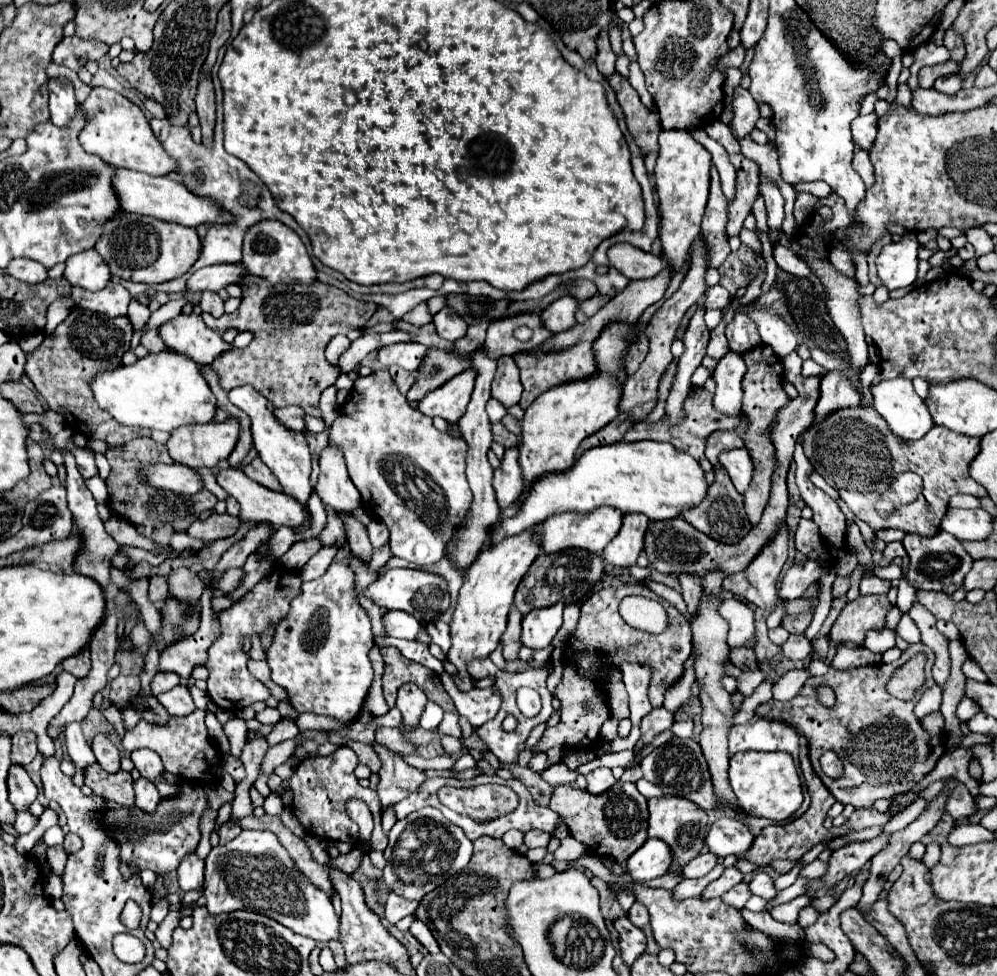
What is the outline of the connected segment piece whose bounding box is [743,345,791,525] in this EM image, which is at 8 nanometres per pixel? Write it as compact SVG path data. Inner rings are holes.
M757 345L749 351L743 353L743 359L747 363L747 373L743 381L743 415L747 417L747 431L745 431L745 449L749 451L749 457L753 459L755 471L753 471L753 481L749 489L743 493L745 497L745 511L751 521L751 525L757 525L763 509L769 501L769 491L771 491L771 475L775 471L775 447L769 439L769 427L777 419L779 409L783 409L791 399L783 391L783 361L773 353L769 345Z

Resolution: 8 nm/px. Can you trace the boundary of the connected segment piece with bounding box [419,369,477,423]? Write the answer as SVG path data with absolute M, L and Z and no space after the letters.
M467 369L455 375L451 381L431 391L419 403L419 411L429 417L441 417L449 423L457 423L467 411L467 403L473 393L475 377L477 377L475 369Z

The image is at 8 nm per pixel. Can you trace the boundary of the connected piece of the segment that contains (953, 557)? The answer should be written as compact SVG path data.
M939 531L933 537L905 535L903 547L909 555L909 569L905 573L905 581L915 589L929 589L953 595L963 585L963 563L973 563L961 541L949 535L947 531Z

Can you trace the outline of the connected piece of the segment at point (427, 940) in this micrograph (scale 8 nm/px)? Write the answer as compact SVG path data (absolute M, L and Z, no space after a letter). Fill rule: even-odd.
M415 921L413 925L411 925L411 935L429 951L429 953L439 953L441 949L439 949L439 943L435 941L435 937L433 937L433 933L429 931L429 927L423 923L423 921Z

